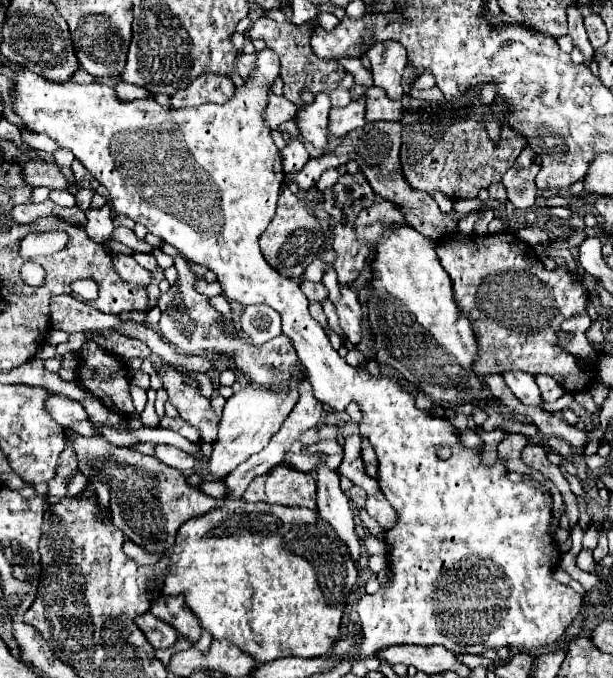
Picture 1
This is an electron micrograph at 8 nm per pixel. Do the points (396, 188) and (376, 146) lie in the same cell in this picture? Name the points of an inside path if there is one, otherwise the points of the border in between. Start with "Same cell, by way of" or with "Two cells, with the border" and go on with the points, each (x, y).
Same cell, by way of (383, 169)

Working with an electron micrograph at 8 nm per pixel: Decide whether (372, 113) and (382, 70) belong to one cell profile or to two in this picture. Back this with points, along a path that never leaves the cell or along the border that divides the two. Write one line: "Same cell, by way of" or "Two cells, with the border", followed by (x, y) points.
Two cells, with the border (374, 86), (381, 87), (384, 91), (386, 91), (386, 95), (388, 95), (388, 97), (401, 100)

